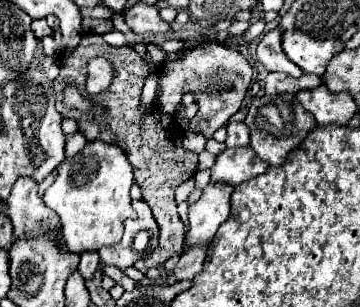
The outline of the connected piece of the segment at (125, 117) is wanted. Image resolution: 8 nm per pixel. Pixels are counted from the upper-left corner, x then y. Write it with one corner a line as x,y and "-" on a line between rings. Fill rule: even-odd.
78,45
72,51
64,51
60,53
60,75
54,81
54,91
56,91
56,99
58,99
58,111
62,117
70,117
78,123
80,131
84,133
86,141
104,141
104,143
112,143
126,153
132,169
134,169
134,183
142,189
142,197
144,201
150,205
152,215
156,219
156,223
160,225
160,245
158,249
153,251
148,257
140,259
134,265
136,269
146,273
148,269
159,267
160,263
164,263
166,259
178,255
184,249
184,235
186,235
186,227
178,217
176,211
176,199
174,199
174,191
180,183
184,183
186,179
190,179
196,173
196,161
198,155
192,151
182,149
182,137
184,131
182,127
176,123
174,117
164,115
162,111
152,111
150,115
144,115
140,111
140,95
142,95
142,87
146,77
150,75
150,63
146,61
140,53
136,53
132,47
110,47
110,45
-
102,53
106,53
106,59
114,65
114,81
110,83
110,87
94,97
90,97
86,93
86,59
94,59
94,57
102,57
-
68,83
76,83
80,87
80,93
88,99
96,99
100,103
104,103
104,107
108,109
108,113
100,119
74,111
74,109
66,109
62,105
62,87

